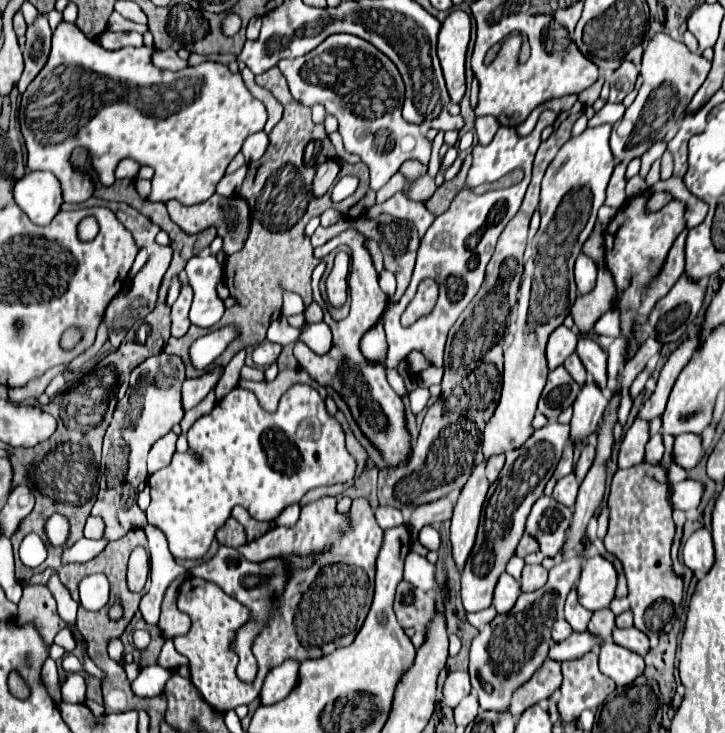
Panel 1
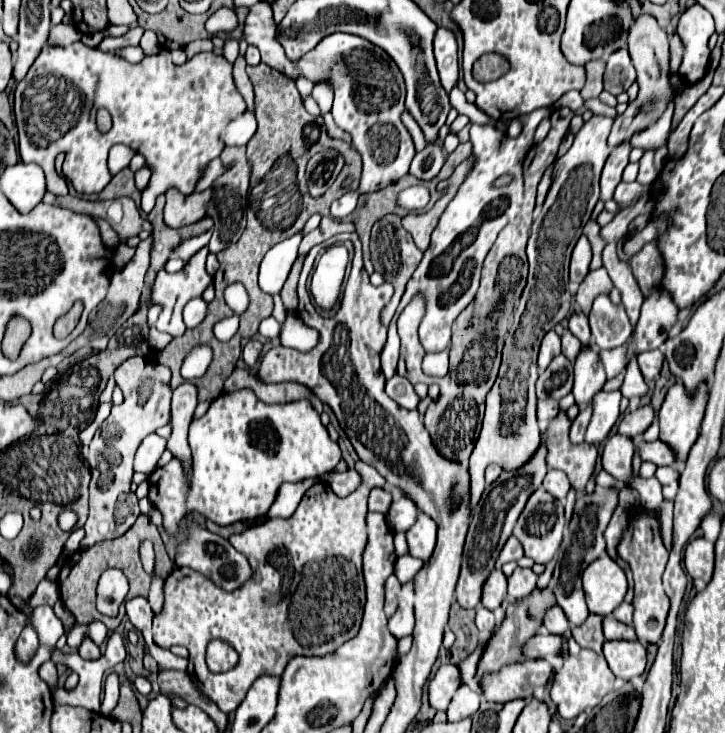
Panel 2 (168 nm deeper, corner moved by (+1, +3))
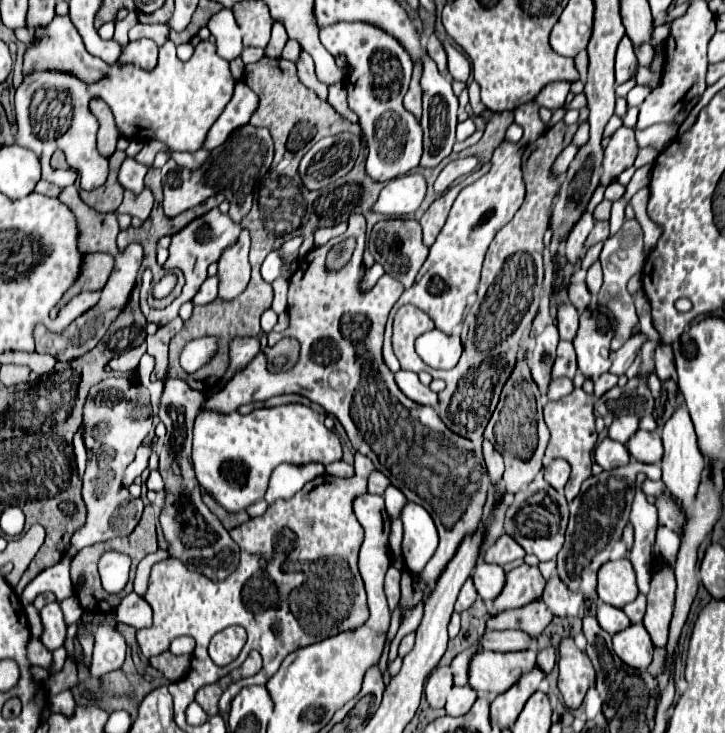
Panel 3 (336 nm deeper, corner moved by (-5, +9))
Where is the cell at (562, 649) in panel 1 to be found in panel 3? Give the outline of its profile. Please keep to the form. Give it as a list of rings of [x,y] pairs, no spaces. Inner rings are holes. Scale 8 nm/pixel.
[[[492,631],[486,633],[480,641],[480,649],[490,649],[490,651],[524,651],[532,645],[532,637],[526,635],[524,631]]]

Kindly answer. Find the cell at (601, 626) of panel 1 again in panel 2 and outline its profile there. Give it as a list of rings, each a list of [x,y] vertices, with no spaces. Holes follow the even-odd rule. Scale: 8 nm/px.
[[[588,617],[580,627],[572,629],[572,639],[586,649],[602,651],[604,635],[602,635],[602,619],[600,617]]]

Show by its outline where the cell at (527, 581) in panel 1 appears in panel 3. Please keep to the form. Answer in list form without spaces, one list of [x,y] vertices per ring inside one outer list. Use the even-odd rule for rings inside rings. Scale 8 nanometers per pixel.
[[[522,563],[520,567],[512,569],[506,575],[506,587],[502,589],[502,593],[492,603],[490,615],[504,611],[504,609],[524,607],[526,603],[534,601],[544,591],[544,585],[546,585],[546,581],[540,575],[538,567],[530,567],[530,565]]]

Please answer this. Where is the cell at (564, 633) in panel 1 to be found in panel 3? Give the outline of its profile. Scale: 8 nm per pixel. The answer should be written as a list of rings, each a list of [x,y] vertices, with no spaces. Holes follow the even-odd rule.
[[[554,577],[546,583],[542,601],[548,605],[548,609],[552,611],[554,617],[568,617],[568,599],[570,599],[570,591],[558,577]]]

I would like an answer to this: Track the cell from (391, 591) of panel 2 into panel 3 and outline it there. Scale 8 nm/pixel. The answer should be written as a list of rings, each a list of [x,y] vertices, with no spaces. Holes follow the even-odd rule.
[[[394,565],[386,573],[386,585],[384,585],[384,589],[386,589],[386,598],[391,612],[398,605],[398,601],[400,601],[400,575],[402,573]]]

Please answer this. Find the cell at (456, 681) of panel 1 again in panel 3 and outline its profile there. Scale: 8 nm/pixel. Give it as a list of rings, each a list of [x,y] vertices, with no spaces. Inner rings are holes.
[[[436,667],[436,671],[430,673],[426,687],[424,687],[424,693],[426,693],[430,707],[434,707],[434,709],[444,707],[446,697],[448,697],[452,687],[454,687],[454,681],[452,681],[450,667]]]

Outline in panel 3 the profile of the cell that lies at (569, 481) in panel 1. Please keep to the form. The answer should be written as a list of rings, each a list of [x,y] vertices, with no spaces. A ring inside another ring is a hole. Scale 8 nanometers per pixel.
[[[554,459],[544,471],[544,479],[560,493],[564,491],[568,477],[570,477],[570,465],[568,465],[568,461],[562,461],[562,459]]]

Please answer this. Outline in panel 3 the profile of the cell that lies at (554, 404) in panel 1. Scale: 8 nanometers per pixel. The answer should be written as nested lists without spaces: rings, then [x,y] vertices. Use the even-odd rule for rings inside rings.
[[[560,341],[558,345],[558,355],[552,367],[552,379],[560,379],[560,377],[568,377],[574,379],[576,375],[576,355],[574,355],[574,347],[570,341]]]

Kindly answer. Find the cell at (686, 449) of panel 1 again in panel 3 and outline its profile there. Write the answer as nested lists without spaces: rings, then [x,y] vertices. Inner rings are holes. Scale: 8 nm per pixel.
[[[636,431],[626,443],[630,455],[642,463],[660,463],[662,461],[662,439],[658,431]]]

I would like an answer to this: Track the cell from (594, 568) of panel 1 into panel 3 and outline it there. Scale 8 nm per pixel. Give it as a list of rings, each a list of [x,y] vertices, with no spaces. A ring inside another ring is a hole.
[[[622,557],[608,561],[598,571],[598,599],[612,607],[624,607],[638,595],[632,563]]]

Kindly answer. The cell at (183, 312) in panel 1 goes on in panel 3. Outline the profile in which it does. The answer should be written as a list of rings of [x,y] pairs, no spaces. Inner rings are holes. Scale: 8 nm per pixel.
[[[212,209],[210,213],[194,219],[180,233],[172,235],[170,257],[164,263],[164,269],[182,269],[184,275],[186,275],[186,283],[184,283],[184,289],[182,289],[180,297],[174,299],[166,309],[160,309],[160,311],[158,309],[146,309],[146,311],[142,311],[146,315],[146,319],[154,321],[156,325],[166,325],[170,319],[176,319],[180,305],[186,303],[186,301],[190,301],[198,293],[198,289],[204,283],[204,279],[208,277],[208,273],[206,273],[208,265],[220,259],[224,247],[228,247],[230,243],[234,243],[238,239],[238,233],[240,233],[240,225],[238,223],[232,223],[232,219],[228,215],[222,215],[218,209]]]

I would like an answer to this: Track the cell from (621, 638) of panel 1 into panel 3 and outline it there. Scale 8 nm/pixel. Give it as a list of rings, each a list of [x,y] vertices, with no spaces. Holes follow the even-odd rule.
[[[600,605],[598,613],[600,613],[600,627],[604,631],[608,631],[610,635],[616,635],[618,631],[630,627],[630,621],[626,619],[626,613],[622,609],[614,609],[610,605]]]

